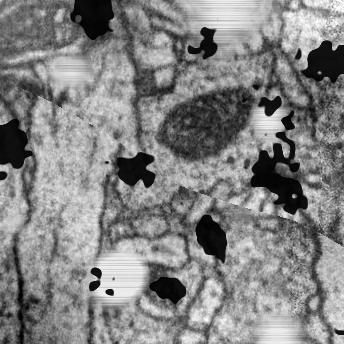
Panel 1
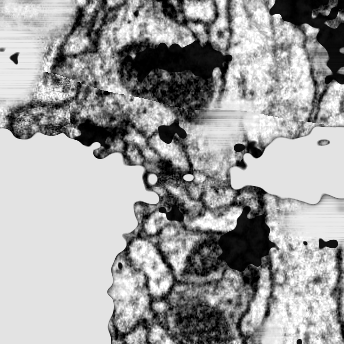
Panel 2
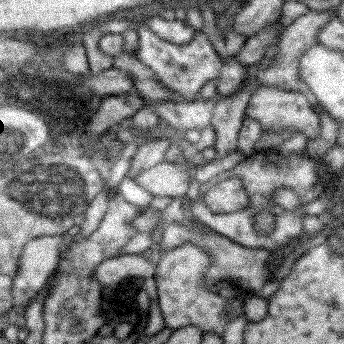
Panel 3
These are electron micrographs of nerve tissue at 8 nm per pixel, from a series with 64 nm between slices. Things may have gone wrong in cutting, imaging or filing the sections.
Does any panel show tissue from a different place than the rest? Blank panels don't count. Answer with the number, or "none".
3

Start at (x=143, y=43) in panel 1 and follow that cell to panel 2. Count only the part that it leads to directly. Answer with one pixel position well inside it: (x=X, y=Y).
(x=204, y=10)

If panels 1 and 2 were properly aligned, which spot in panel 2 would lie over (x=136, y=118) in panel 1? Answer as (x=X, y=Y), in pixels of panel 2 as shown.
(x=232, y=74)

